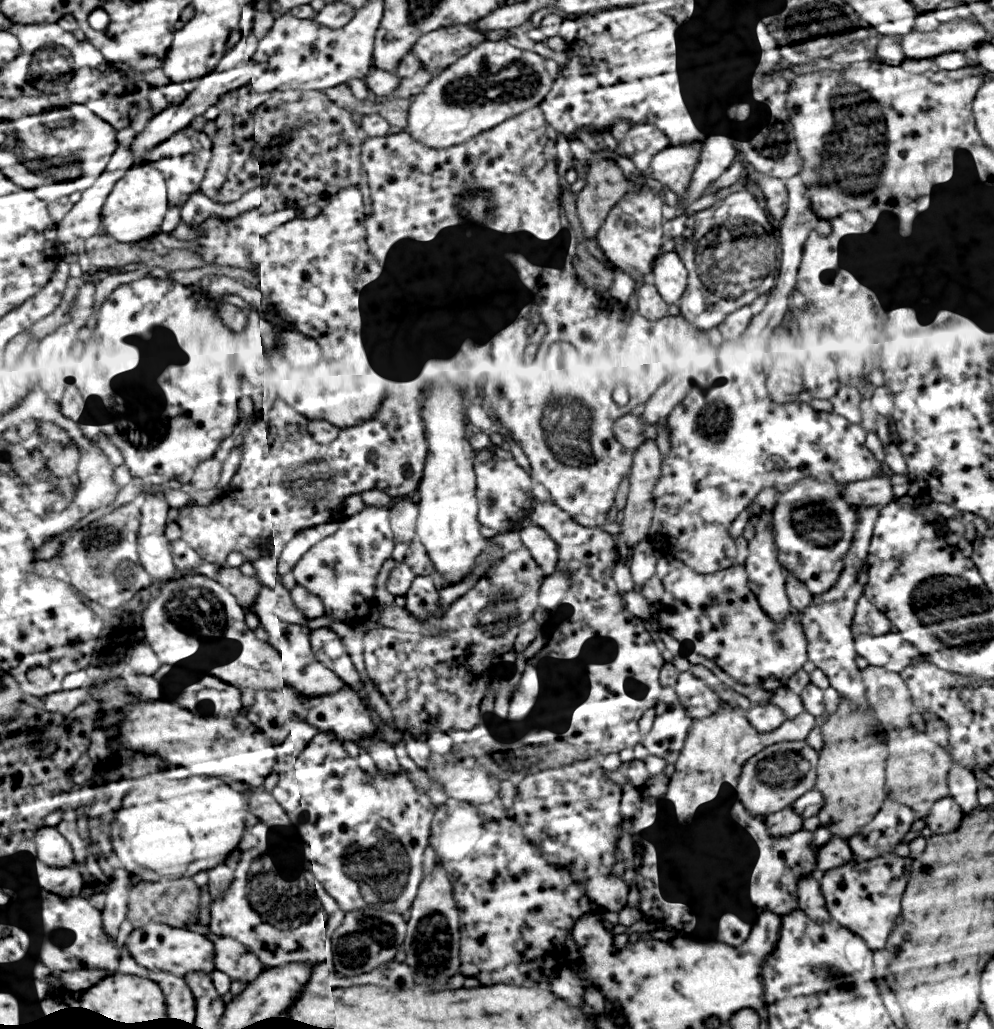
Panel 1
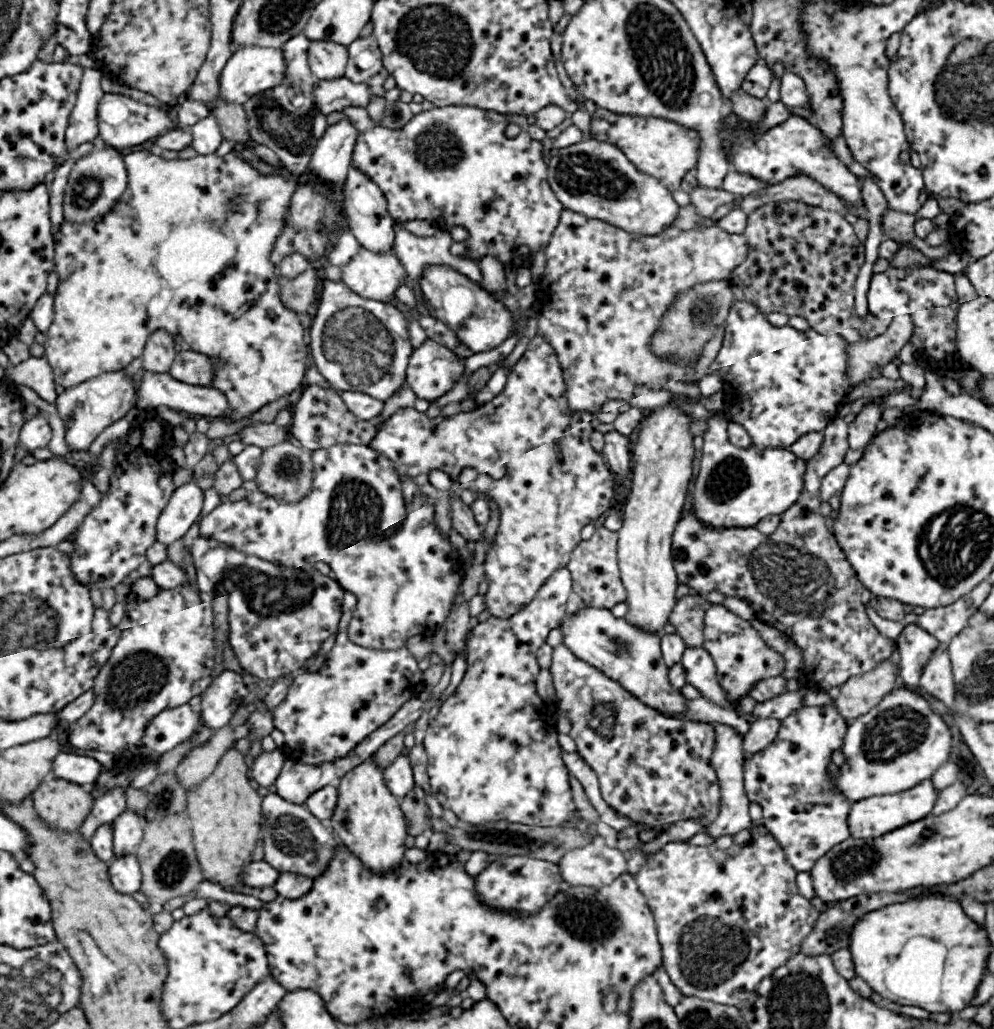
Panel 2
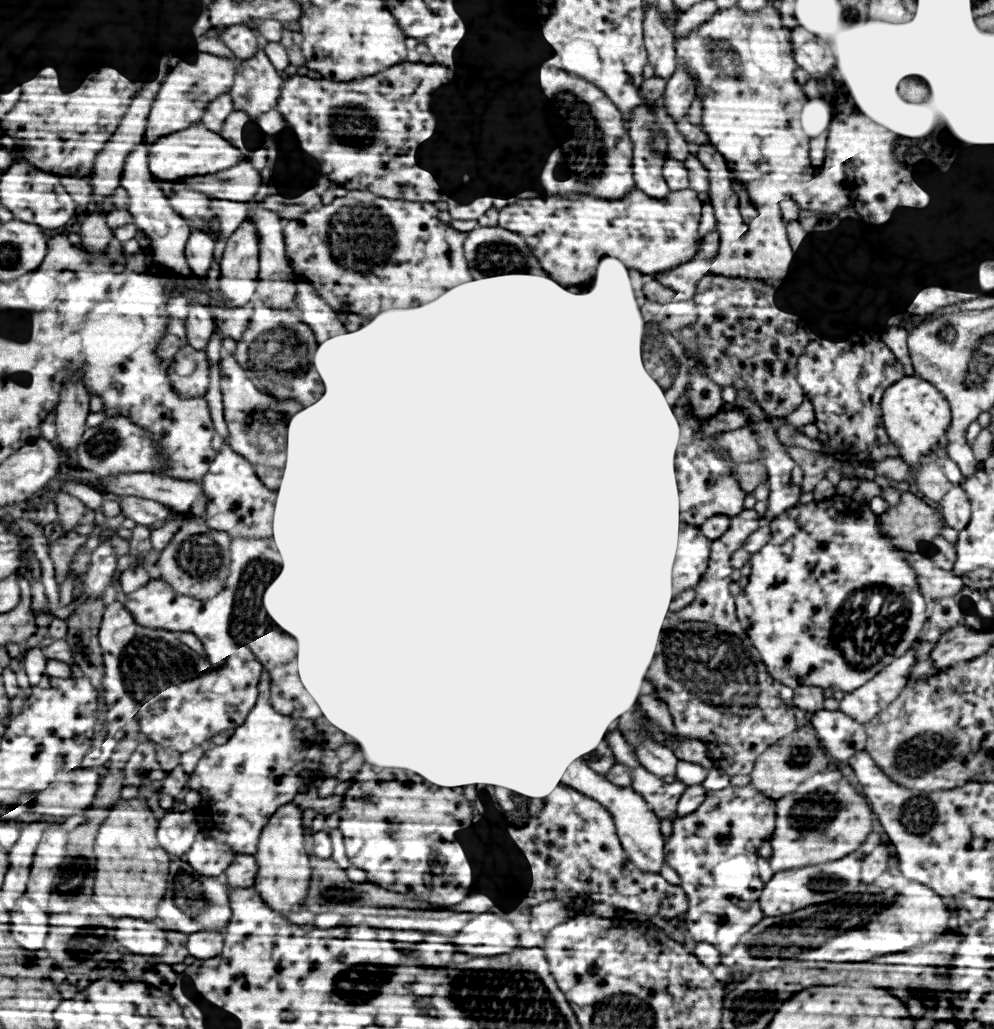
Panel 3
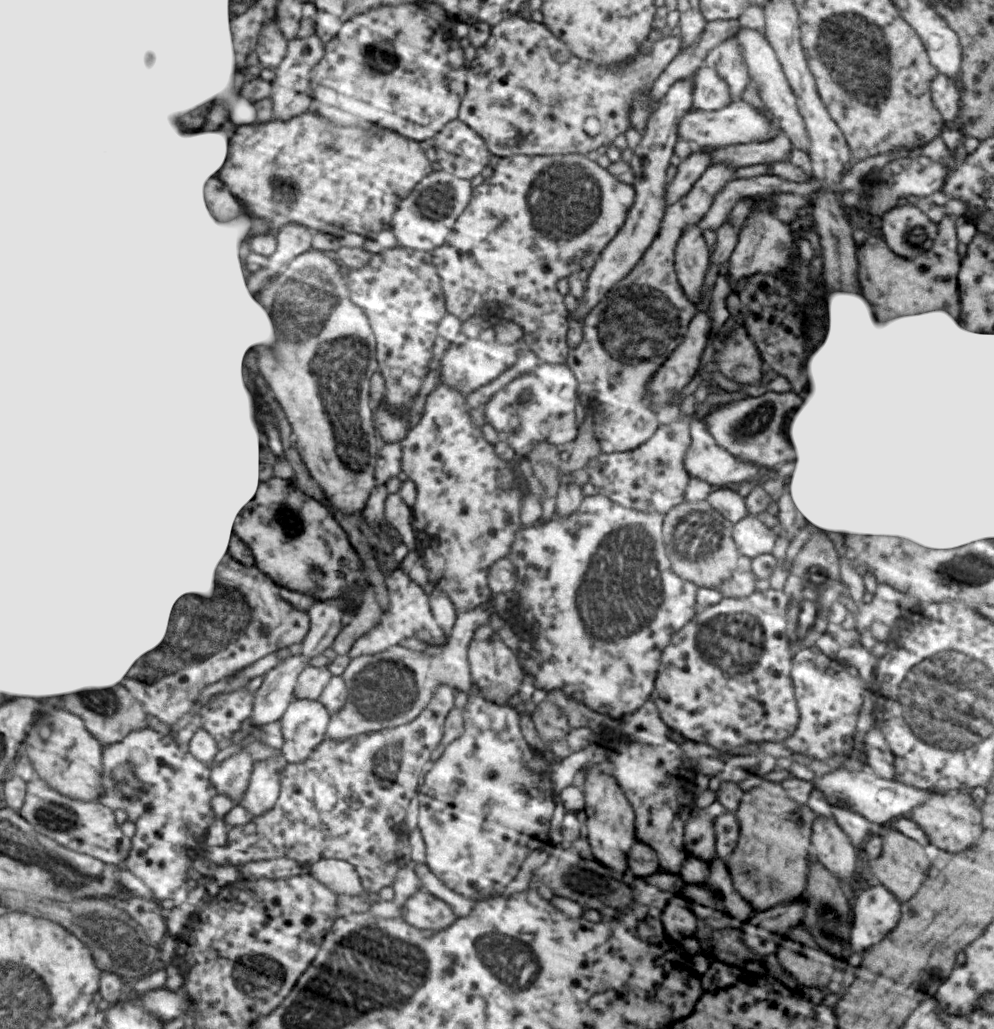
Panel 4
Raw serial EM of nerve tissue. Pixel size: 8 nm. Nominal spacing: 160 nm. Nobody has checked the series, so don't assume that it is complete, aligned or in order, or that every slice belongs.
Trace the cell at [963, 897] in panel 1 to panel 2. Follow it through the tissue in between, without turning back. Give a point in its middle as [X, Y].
[123, 996]

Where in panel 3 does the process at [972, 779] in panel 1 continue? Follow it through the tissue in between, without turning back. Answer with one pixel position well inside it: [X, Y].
[52, 852]

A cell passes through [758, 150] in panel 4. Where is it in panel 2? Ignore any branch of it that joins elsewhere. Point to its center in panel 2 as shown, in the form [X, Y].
[329, 97]

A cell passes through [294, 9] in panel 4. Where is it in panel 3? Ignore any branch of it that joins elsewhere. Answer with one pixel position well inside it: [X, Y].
[658, 40]

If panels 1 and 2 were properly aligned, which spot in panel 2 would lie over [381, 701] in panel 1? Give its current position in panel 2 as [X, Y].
[704, 790]

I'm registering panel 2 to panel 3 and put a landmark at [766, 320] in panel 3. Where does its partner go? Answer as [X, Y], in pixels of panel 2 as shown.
[820, 250]

